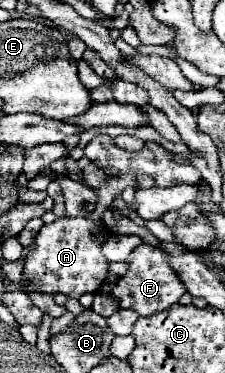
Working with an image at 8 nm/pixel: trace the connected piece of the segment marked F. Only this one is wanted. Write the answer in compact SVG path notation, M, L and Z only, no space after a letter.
M140 244L132 250L132 254L124 260L128 264L128 270L124 276L118 278L114 284L110 296L118 302L120 308L128 308L138 312L138 316L152 316L156 312L162 312L178 302L182 294L186 294L186 288L178 284L176 272L170 272L170 264L166 264L168 252L162 252L150 244Z

